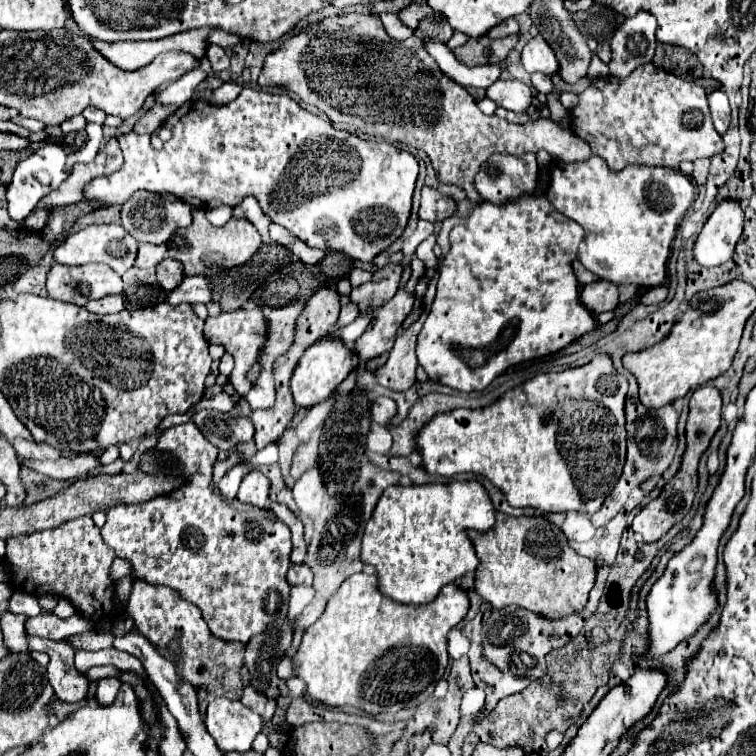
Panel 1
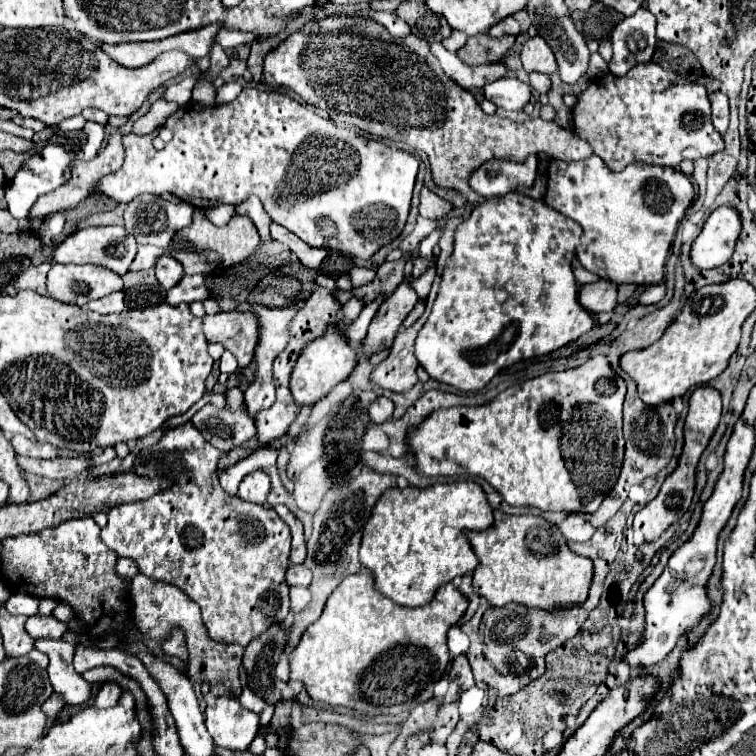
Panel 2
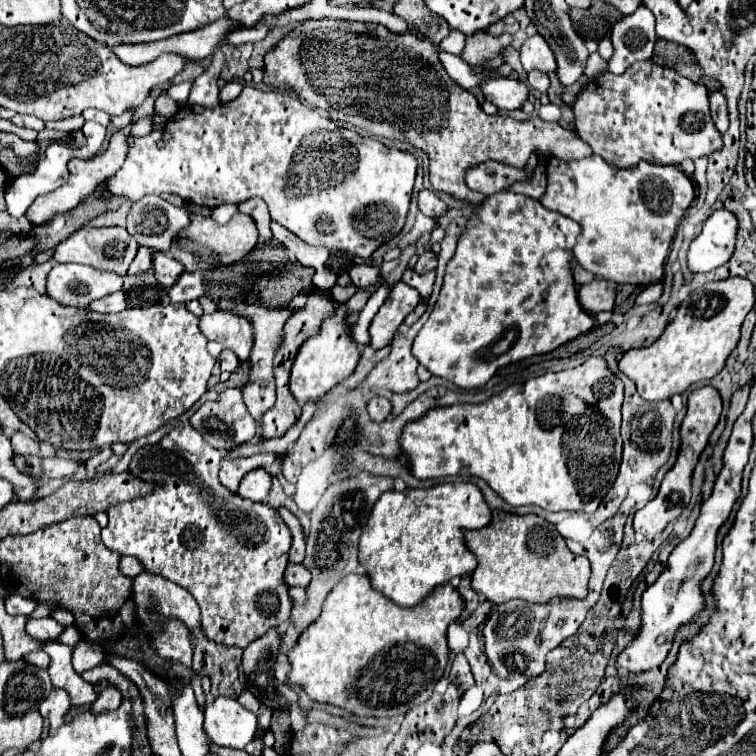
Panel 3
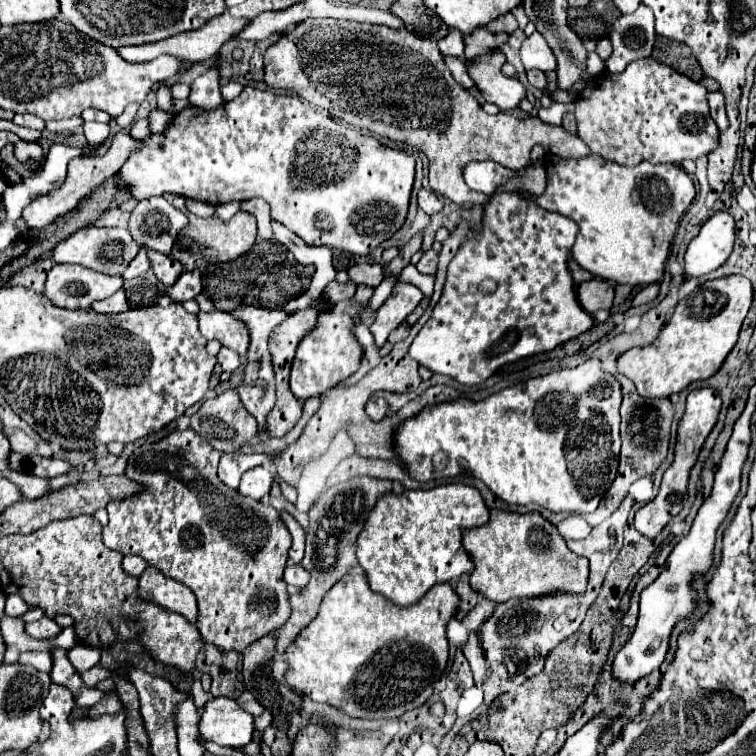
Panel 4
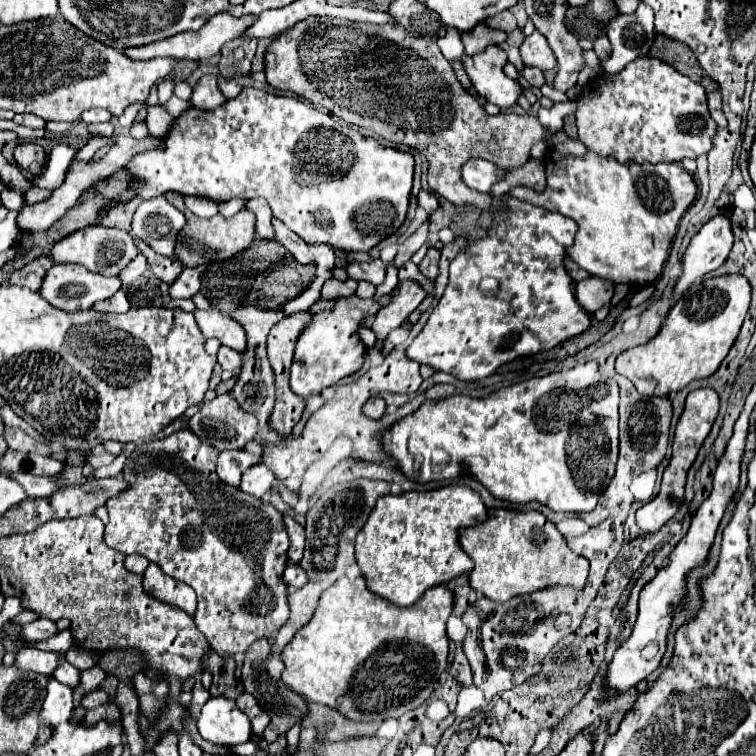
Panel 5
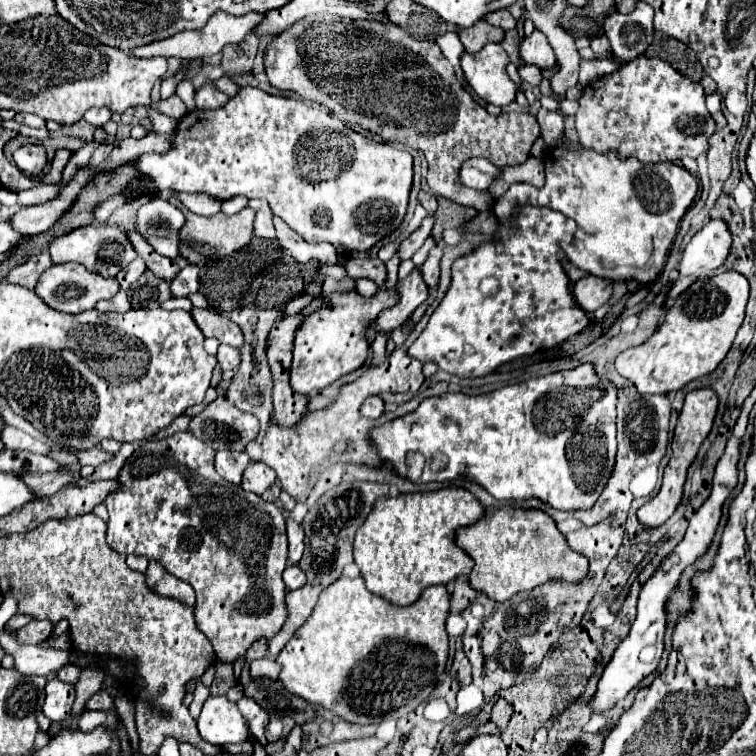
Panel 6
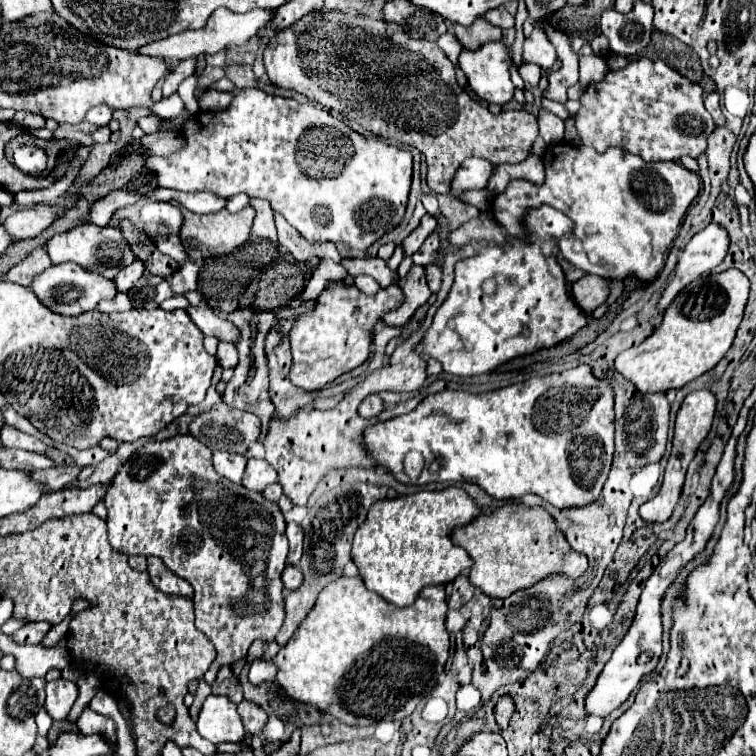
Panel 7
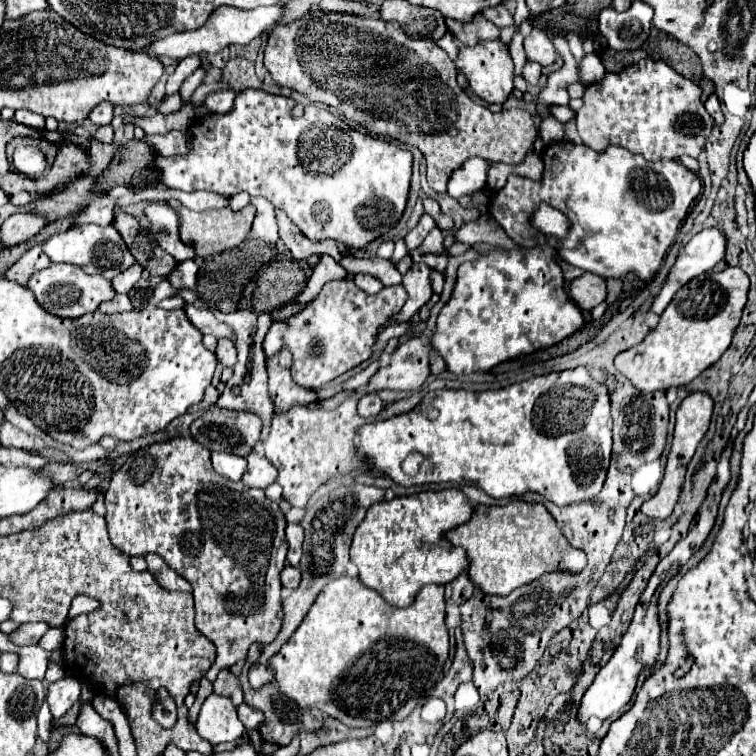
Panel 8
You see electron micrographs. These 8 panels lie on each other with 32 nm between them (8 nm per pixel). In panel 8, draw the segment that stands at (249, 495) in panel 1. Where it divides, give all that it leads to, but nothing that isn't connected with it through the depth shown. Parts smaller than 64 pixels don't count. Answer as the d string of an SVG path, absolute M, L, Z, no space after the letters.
M250 454L248 456L248 468L246 468L244 476L242 476L242 482L248 488L264 490L266 486L270 486L276 480L276 474L278 474L276 468L266 458Z

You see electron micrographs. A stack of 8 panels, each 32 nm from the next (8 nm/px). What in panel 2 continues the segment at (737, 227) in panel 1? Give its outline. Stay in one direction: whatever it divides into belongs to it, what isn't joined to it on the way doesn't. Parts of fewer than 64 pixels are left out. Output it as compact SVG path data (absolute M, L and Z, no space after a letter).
M732 206L716 208L706 220L700 236L692 244L690 260L700 270L710 270L726 264L734 254L734 244L740 236L740 212Z

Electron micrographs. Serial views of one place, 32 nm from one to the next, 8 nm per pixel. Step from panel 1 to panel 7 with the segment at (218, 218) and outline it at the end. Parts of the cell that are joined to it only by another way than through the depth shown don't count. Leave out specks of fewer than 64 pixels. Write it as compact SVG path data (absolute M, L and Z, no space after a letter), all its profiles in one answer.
M240 193L232 196L230 200L226 200L226 206L224 206L224 208L226 208L228 212L232 212L232 214L234 214L234 212L238 212L249 205L249 201L250 198L246 194Z

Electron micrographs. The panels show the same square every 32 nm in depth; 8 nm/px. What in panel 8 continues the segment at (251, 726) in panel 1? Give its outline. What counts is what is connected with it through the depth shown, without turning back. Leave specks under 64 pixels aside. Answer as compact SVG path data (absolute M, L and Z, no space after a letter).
M210 694L202 704L196 730L214 746L220 742L236 742L246 732L232 700L226 700L226 696L218 694Z

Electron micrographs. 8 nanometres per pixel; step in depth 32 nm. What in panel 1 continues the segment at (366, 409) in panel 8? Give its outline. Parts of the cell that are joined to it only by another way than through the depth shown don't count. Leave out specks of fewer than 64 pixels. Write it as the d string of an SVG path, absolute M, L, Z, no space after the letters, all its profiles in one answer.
M378 396L376 402L372 404L370 414L372 414L372 420L374 420L376 424L386 426L386 424L390 424L390 420L392 420L394 414L396 414L396 402L394 402L392 398L388 398L388 396Z

